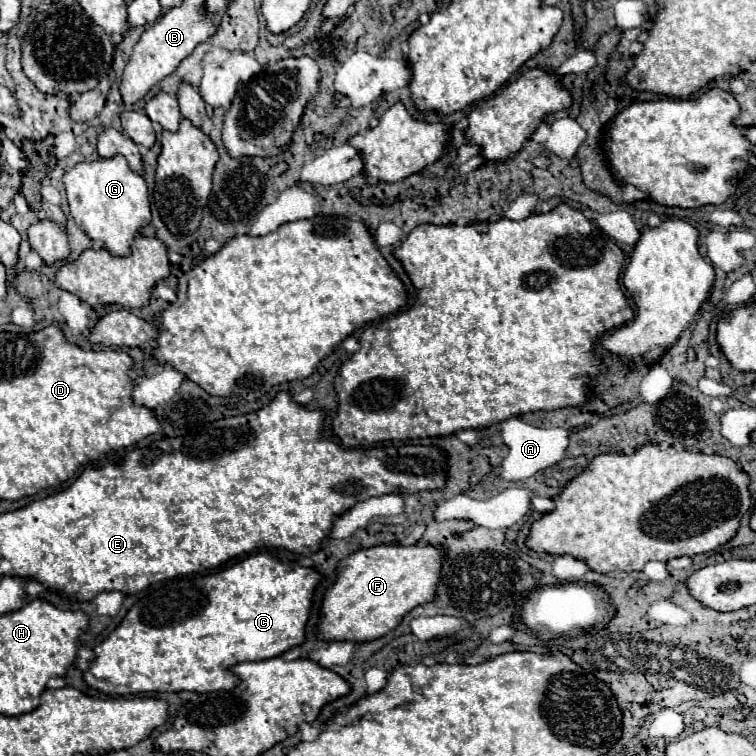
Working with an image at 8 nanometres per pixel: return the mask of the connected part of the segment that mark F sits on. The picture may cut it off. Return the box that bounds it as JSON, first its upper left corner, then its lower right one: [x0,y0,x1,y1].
[318,544,444,642]

